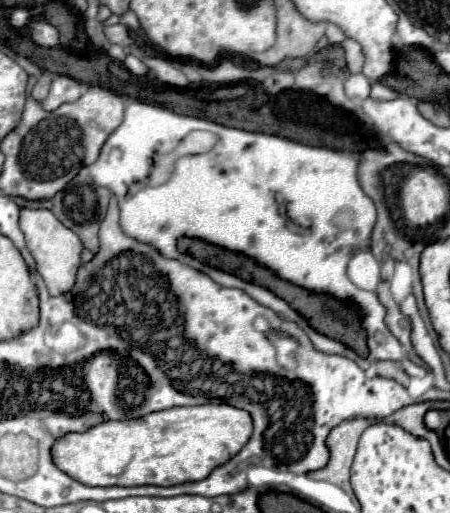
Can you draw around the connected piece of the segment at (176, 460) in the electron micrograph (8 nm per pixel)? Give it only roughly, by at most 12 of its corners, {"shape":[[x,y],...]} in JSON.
{"shape":[[228,404],[102,422],[52,446],[86,486],[204,480],[252,416]]}

